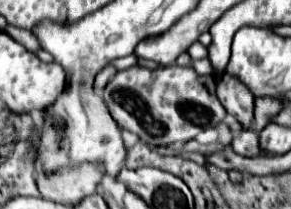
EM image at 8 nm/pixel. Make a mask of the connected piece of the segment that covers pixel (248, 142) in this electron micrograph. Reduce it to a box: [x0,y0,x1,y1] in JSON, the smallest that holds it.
[232,129,266,157]

